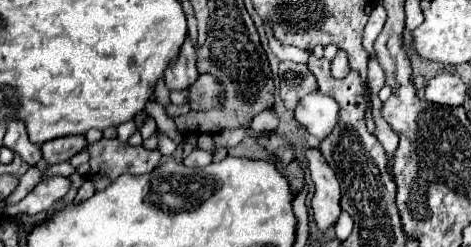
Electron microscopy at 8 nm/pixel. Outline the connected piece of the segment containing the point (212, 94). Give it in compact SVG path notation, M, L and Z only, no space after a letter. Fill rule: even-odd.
M201 74L189 90L189 106L191 110L209 110L219 104L221 84L207 74Z

